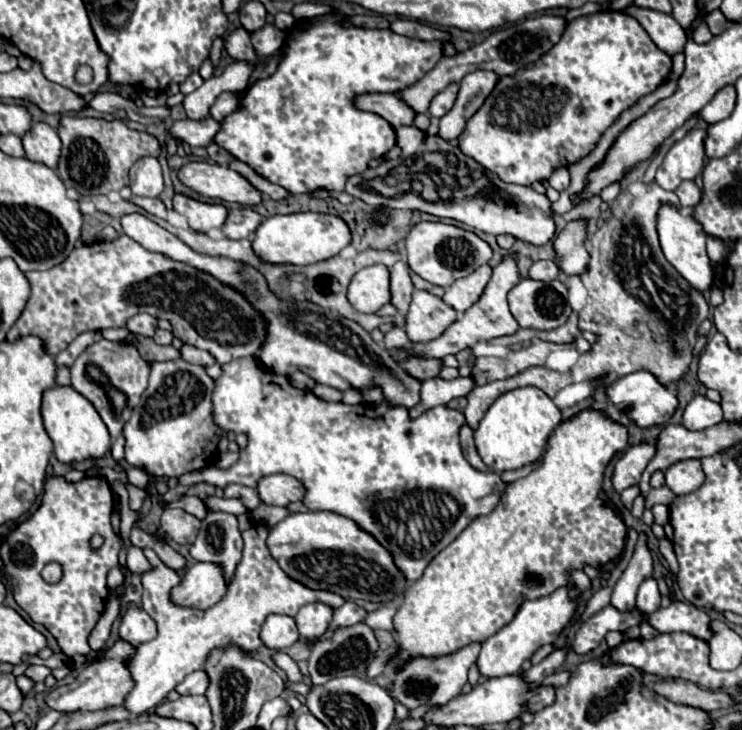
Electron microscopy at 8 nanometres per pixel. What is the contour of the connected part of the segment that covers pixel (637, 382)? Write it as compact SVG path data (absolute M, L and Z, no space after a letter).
M638 370L632 372L624 378L614 380L612 384L606 386L606 396L612 400L614 408L618 410L618 414L630 422L634 422L640 428L652 428L658 424L666 424L670 420L670 416L674 414L678 402L676 402L676 392L670 388L664 388L650 372Z

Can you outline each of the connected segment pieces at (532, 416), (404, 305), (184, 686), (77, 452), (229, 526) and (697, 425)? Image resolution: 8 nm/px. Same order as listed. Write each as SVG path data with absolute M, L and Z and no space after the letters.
M516 388L502 394L488 408L486 416L480 420L480 426L474 430L478 454L490 470L518 470L530 462L536 462L544 454L548 438L560 422L562 412L544 392L540 392L540 388Z
M398 260L390 268L390 292L392 292L392 300L390 302L404 316L406 310L408 310L408 304L412 300L412 292L414 292L414 284L410 280L410 266L408 266L406 260Z
M196 670L192 674L188 674L184 678L184 682L180 682L176 686L176 692L180 694L204 694L210 686L210 676L204 670Z
M56 386L44 392L42 398L42 418L48 436L54 442L54 454L64 464L76 464L84 460L100 460L112 446L110 432L102 422L96 408L74 388L70 386Z
M210 510L202 520L196 542L190 546L190 554L200 562L220 562L232 580L234 568L242 556L242 536L238 530L238 518L222 510Z
M694 396L684 410L682 424L688 430L706 430L714 424L720 424L722 420L724 420L724 414L718 402L712 402L706 396Z

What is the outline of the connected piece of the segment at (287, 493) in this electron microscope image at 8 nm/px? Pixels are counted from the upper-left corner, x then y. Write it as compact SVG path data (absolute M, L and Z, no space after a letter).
M288 474L264 476L264 480L260 480L256 490L262 502L270 506L288 506L292 502L302 502L306 496L304 484Z

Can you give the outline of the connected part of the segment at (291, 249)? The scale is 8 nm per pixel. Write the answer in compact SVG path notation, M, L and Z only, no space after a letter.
M298 212L286 216L270 216L262 220L252 238L254 254L266 264L316 264L320 260L336 256L344 246L350 244L350 232L344 220L330 214Z

